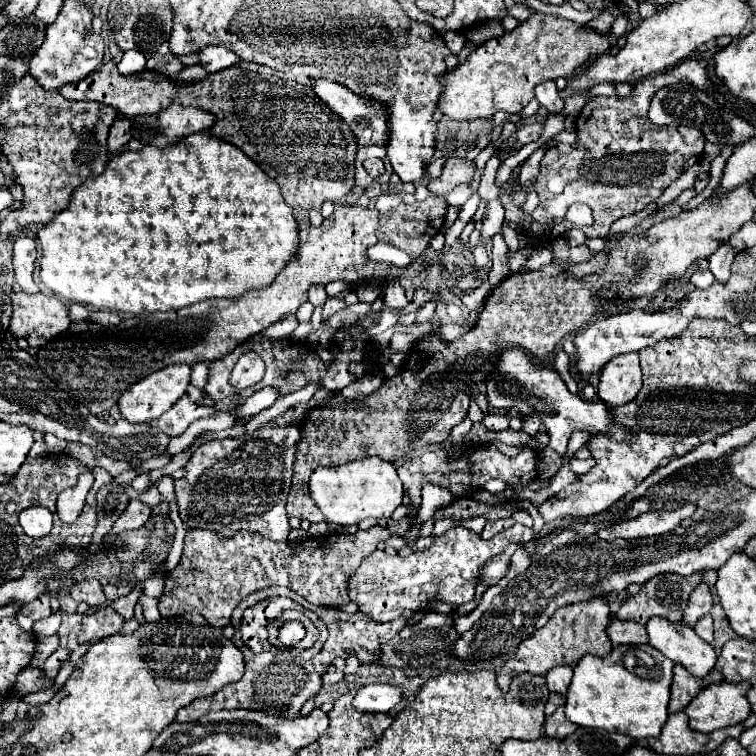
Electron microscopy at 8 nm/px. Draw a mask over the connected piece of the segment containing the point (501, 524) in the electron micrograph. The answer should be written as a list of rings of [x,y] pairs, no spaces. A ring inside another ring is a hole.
[[[512,518],[496,520],[496,522],[488,522],[488,524],[484,526],[484,530],[480,532],[480,538],[482,538],[482,540],[490,540],[490,538],[494,538],[498,532],[508,530],[508,528],[512,528],[512,526],[514,526],[514,520],[512,520]]]

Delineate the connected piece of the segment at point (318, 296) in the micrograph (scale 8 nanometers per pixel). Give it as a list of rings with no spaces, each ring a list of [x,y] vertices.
[[[316,284],[308,290],[308,300],[312,302],[312,306],[322,306],[326,302],[326,292],[324,292],[324,286],[322,284]]]

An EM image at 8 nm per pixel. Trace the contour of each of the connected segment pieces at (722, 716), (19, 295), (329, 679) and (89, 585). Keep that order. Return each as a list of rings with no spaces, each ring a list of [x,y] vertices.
[[[716,682],[700,690],[700,694],[684,708],[690,718],[690,728],[710,734],[720,728],[742,724],[750,714],[746,698],[752,684],[748,682]]]
[[[12,292],[12,306],[14,306],[14,312],[12,312],[12,320],[10,320],[8,330],[16,338],[24,338],[32,348],[50,342],[58,334],[66,332],[70,328],[70,324],[72,324],[70,316],[68,316],[68,306],[62,302],[62,298],[52,296],[52,294]]]
[[[329,665],[326,667],[326,672],[322,675],[322,682],[324,685],[331,685],[341,681],[344,676],[344,673],[334,665]]]
[[[86,578],[86,580],[76,582],[70,588],[70,596],[76,602],[88,602],[90,606],[102,606],[102,604],[106,604],[106,596],[102,592],[102,584],[96,578]]]

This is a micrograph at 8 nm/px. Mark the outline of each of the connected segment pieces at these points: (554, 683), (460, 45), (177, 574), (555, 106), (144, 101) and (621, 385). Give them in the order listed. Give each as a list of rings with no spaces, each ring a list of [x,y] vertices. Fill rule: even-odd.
[[[558,664],[558,666],[550,668],[546,674],[546,682],[548,682],[550,692],[566,694],[570,680],[572,680],[572,666],[568,666],[568,664]]]
[[[446,32],[444,40],[446,40],[446,46],[450,48],[452,54],[460,54],[466,46],[466,36],[462,32]]]
[[[194,528],[186,534],[184,554],[178,566],[164,576],[166,582],[158,598],[158,608],[164,618],[196,612],[212,626],[224,628],[230,624],[230,614],[242,598],[270,586],[288,586],[318,606],[344,606],[350,602],[350,576],[370,554],[370,550],[366,552],[364,530],[356,534],[324,534],[290,544],[274,542],[248,530],[238,530],[232,538],[220,538],[218,532]]]
[[[554,80],[544,82],[544,84],[538,84],[534,92],[536,92],[536,100],[548,112],[560,112],[564,108],[564,100],[558,96],[558,88],[556,88],[556,82]]]
[[[110,60],[110,62],[102,64],[100,68],[96,68],[94,72],[90,72],[90,76],[86,76],[74,84],[64,84],[60,88],[60,94],[68,100],[96,100],[96,102],[114,106],[126,118],[156,114],[172,104],[194,106],[194,108],[206,110],[206,112],[214,114],[214,118],[216,118],[216,122],[210,130],[212,136],[234,144],[248,158],[252,158],[272,180],[276,180],[280,184],[284,200],[294,210],[312,210],[312,208],[318,210],[324,200],[342,202],[342,198],[354,186],[356,144],[354,144],[354,134],[350,132],[350,128],[342,120],[338,120],[338,116],[334,116],[330,112],[330,108],[326,104],[322,104],[322,100],[318,100],[318,96],[314,94],[314,90],[310,86],[298,82],[298,78],[294,78],[290,74],[276,72],[266,66],[238,62],[222,72],[208,74],[204,80],[178,84],[176,80],[162,76],[154,70],[144,70],[144,72],[132,74],[132,76],[122,76],[116,68],[116,62]]]
[[[636,352],[616,356],[600,372],[598,396],[612,408],[632,402],[640,392],[640,388],[642,388],[642,372]]]

